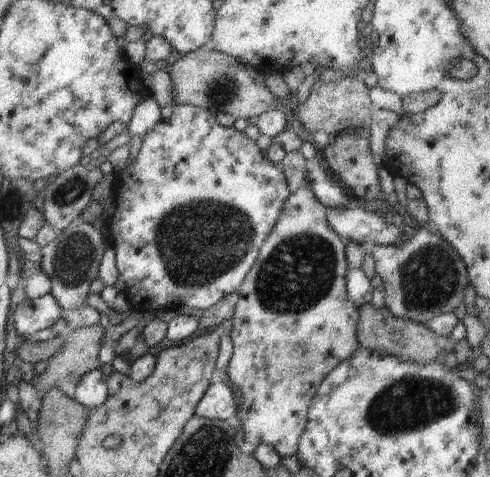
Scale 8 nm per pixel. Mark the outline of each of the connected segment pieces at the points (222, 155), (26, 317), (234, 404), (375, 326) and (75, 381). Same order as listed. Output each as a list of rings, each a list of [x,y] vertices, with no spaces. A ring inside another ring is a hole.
[[[172,104],[163,107],[162,122],[143,139],[143,145],[134,164],[114,182],[116,192],[116,214],[110,218],[110,234],[116,248],[118,266],[126,281],[127,299],[136,311],[156,312],[162,309],[175,309],[201,313],[207,308],[212,308],[225,296],[236,293],[242,286],[244,279],[250,274],[264,240],[268,240],[270,232],[274,230],[276,221],[284,208],[284,203],[291,195],[286,178],[280,168],[266,158],[265,152],[260,150],[256,142],[246,136],[245,132],[234,127],[224,127],[216,122],[215,114],[208,109],[198,108],[196,105]]]
[[[51,292],[49,295],[26,300],[15,310],[15,325],[17,331],[27,338],[34,332],[52,328],[60,318],[64,317],[60,300]]]
[[[224,379],[213,382],[196,407],[196,414],[206,419],[226,421],[236,416],[239,403],[231,385]]]
[[[369,303],[360,305],[358,308],[360,320],[358,326],[356,326],[356,338],[358,338],[360,347],[374,350],[374,352],[384,350],[390,356],[396,356],[403,361],[417,362],[421,365],[430,364],[430,362],[438,362],[438,364],[444,365],[446,356],[455,352],[457,341],[453,338],[440,336],[424,324],[394,318],[392,312],[388,312],[388,308],[385,306],[375,308],[372,303]]]
[[[102,324],[66,332],[66,344],[64,344],[64,348],[52,360],[49,360],[49,365],[44,373],[36,375],[32,379],[36,386],[41,387],[42,399],[48,391],[52,391],[54,388],[60,388],[64,394],[75,398],[82,378],[86,374],[90,374],[90,372],[101,368],[100,354],[102,354],[102,348],[106,346],[102,345],[104,334],[105,329],[102,327]]]

